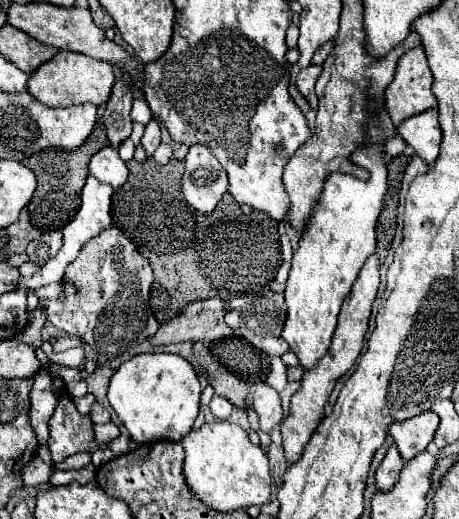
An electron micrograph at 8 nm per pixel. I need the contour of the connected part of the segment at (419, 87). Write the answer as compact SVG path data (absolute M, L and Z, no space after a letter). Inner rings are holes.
M417 46L413 50L405 52L399 58L399 66L397 66L393 82L385 90L385 110L387 110L393 126L399 126L403 120L437 106L437 98L431 92L431 84L433 84L433 76L431 76L431 70L429 70L423 46Z

